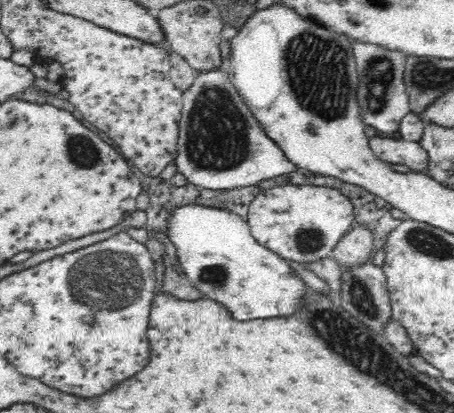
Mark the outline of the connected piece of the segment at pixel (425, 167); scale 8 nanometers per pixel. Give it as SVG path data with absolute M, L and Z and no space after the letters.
M398 136L373 137L368 146L381 162L406 165L411 172L428 174L431 169L431 156L420 143L411 143Z

